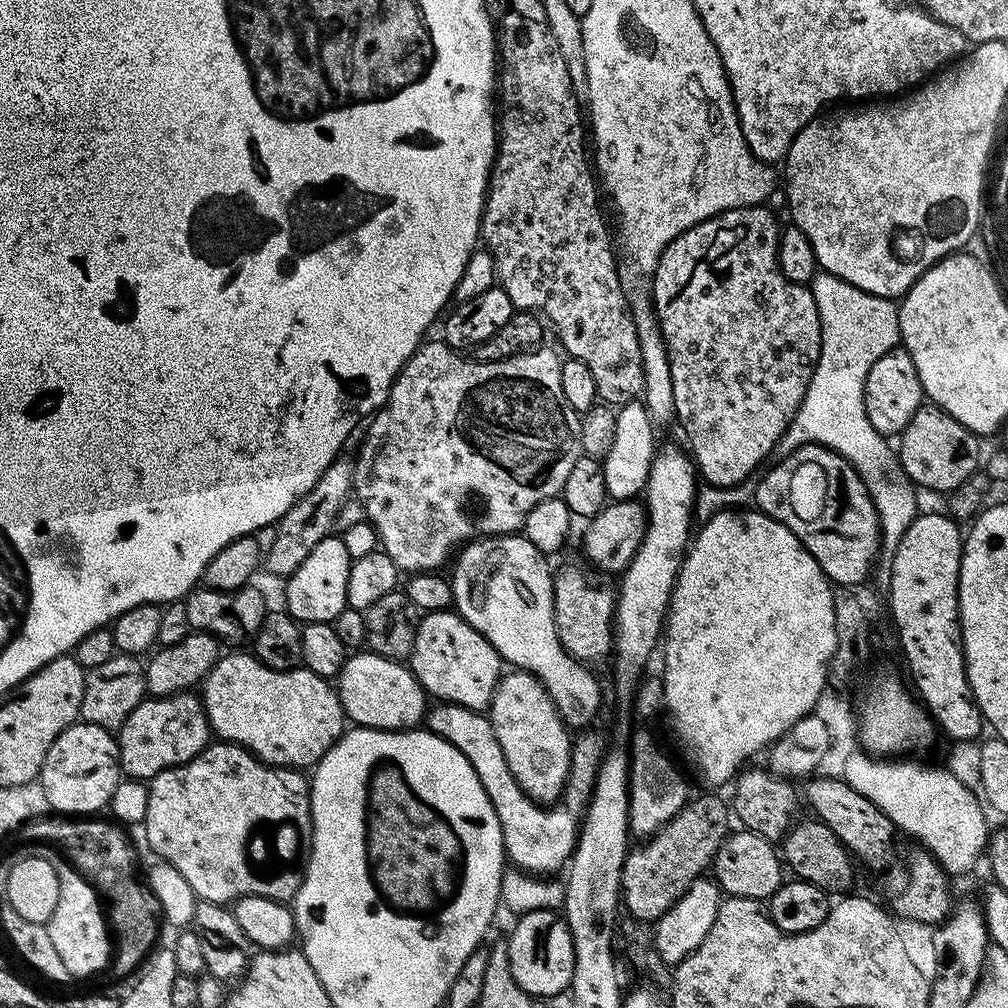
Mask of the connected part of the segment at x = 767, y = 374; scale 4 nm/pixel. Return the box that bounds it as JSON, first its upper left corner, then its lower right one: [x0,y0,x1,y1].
[650,206,822,488]

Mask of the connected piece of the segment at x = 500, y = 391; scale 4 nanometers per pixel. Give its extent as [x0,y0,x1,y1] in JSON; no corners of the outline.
[352,339,582,574]

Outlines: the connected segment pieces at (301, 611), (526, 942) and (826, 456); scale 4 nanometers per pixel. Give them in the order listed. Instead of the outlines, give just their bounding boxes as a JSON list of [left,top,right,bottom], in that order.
[[286,534,352,623],[506,908,574,998],[754,444,880,585]]

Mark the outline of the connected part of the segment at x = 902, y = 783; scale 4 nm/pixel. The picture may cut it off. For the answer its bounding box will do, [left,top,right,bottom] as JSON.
[842,749,990,876]

